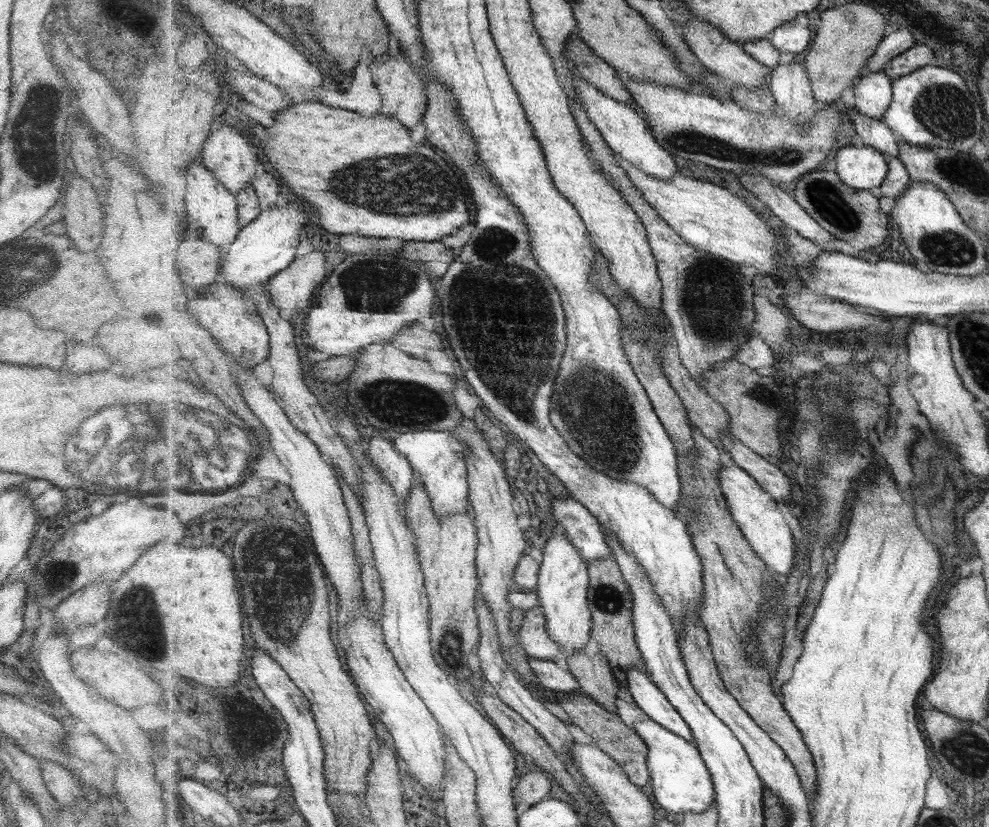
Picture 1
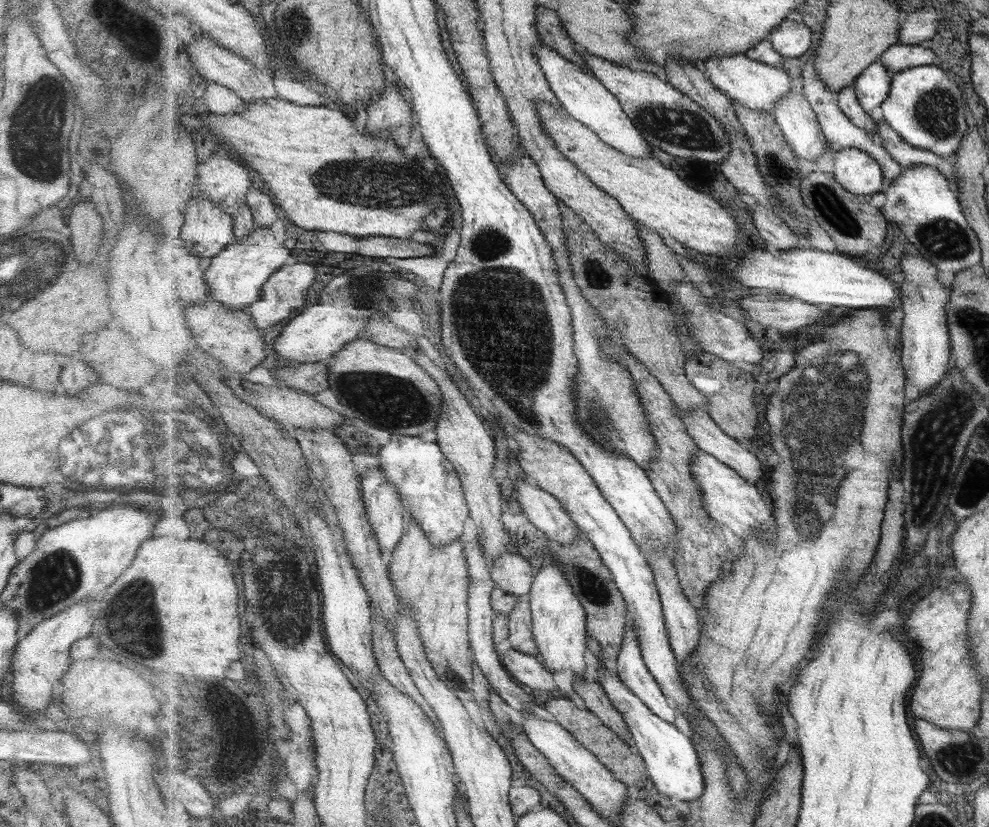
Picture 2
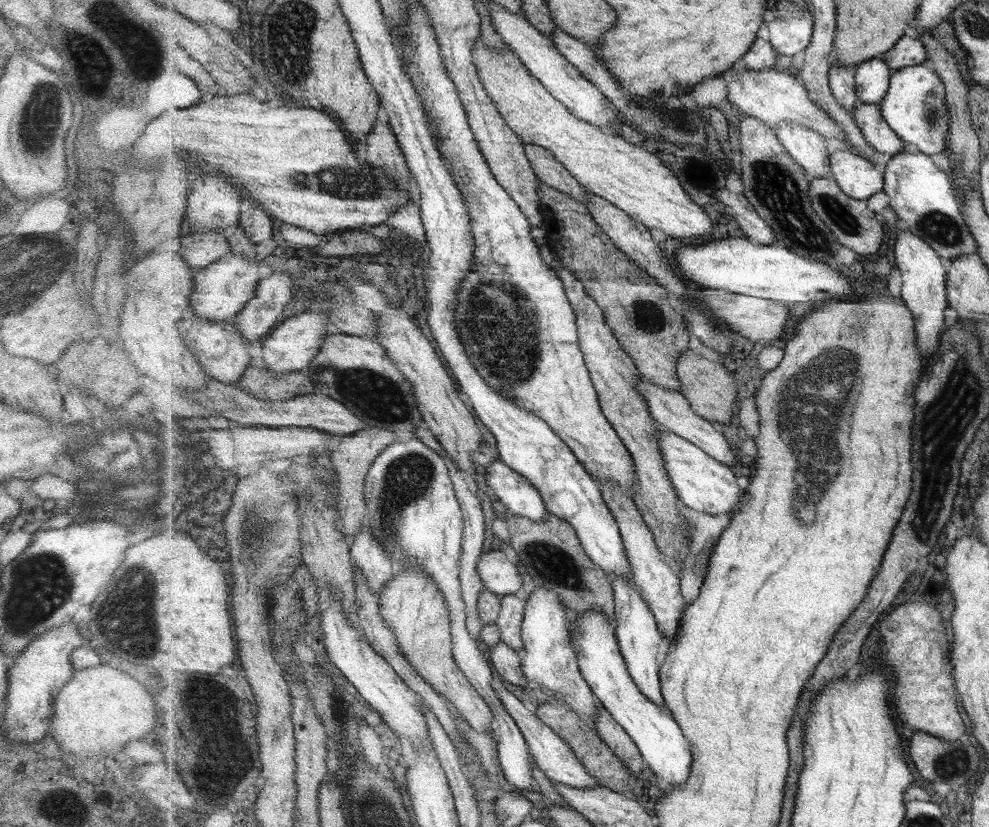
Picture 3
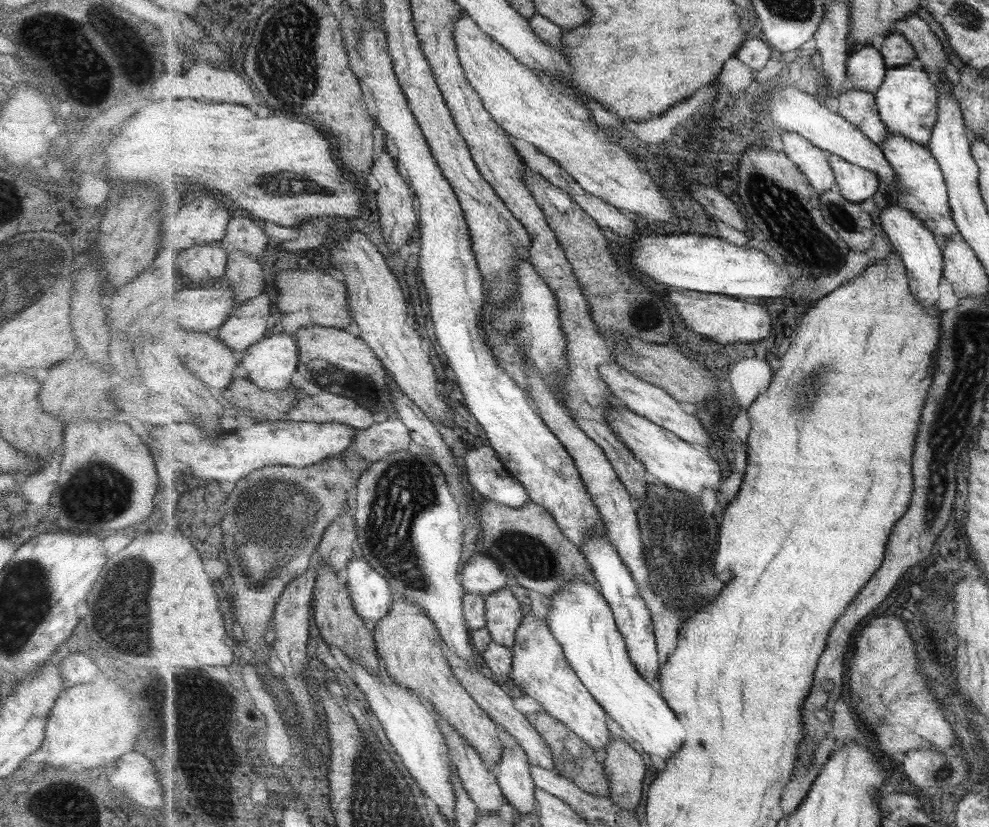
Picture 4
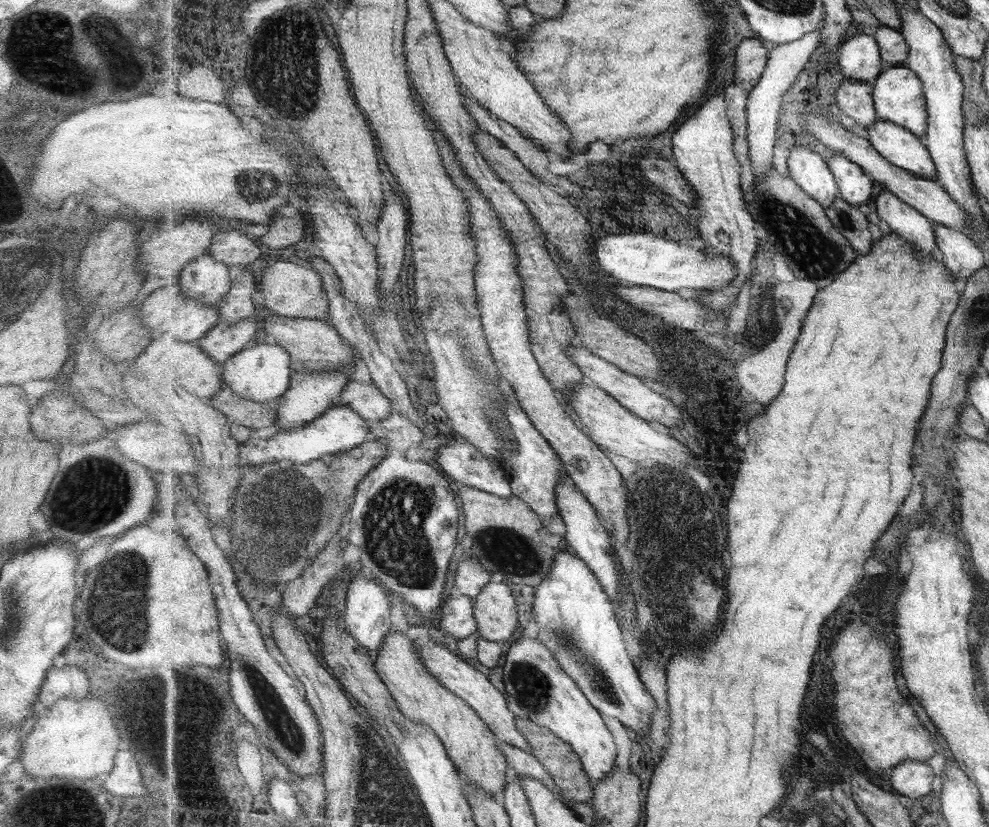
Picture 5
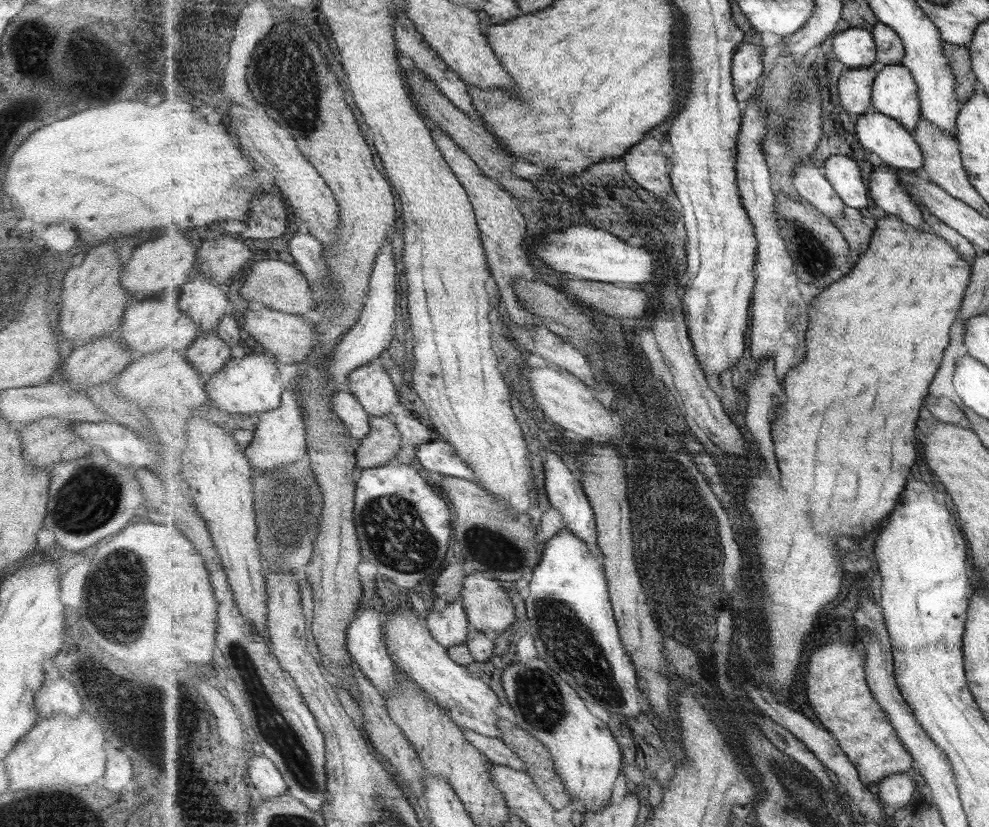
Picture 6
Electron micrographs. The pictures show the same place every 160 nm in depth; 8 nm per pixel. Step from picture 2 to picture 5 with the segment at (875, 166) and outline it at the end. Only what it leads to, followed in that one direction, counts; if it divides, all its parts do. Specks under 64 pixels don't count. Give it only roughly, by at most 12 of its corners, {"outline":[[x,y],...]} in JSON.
{"outline":[[845,155],[829,160],[842,197],[873,201],[874,178]]}

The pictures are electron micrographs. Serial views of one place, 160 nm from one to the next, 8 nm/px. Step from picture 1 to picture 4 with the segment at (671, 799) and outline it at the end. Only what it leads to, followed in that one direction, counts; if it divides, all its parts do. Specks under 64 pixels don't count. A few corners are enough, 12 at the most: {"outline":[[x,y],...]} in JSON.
{"outline":[[575,579],[547,625],[583,684],[647,754],[686,727],[635,666],[600,589]]}

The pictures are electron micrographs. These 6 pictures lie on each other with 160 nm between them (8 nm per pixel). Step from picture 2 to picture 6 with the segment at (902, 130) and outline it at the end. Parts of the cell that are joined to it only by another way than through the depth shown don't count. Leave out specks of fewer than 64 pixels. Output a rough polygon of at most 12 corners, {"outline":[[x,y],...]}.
{"outline":[[902,65],[882,66],[873,109],[914,132],[921,121],[918,82]]}

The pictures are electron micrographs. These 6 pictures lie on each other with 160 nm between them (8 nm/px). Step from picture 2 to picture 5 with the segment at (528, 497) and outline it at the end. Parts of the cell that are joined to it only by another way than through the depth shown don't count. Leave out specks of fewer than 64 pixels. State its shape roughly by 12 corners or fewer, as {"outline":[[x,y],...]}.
{"outline":[[451,440],[434,452],[458,485],[513,496],[499,462]]}

